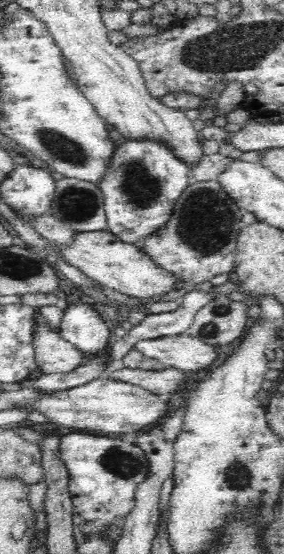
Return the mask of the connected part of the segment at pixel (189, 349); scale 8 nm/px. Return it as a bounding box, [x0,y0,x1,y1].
[132,334,218,374]

